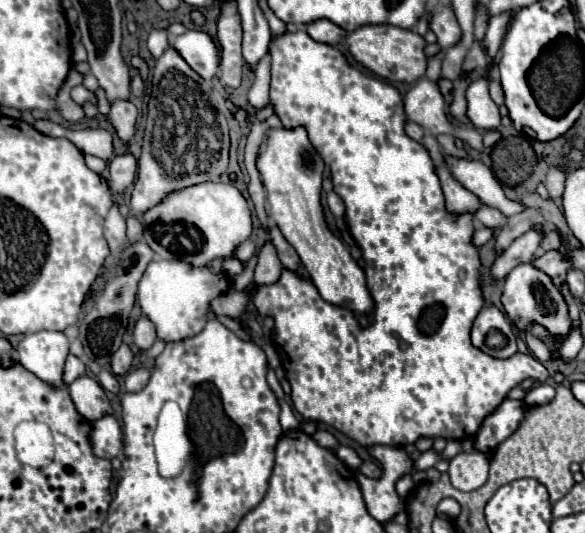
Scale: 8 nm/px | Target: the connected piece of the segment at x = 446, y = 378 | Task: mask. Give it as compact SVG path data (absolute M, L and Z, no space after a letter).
M304 30L298 32L286 32L286 36L272 40L270 44L270 54L272 54L272 80L270 80L270 100L276 108L278 118L282 120L282 124L286 128L294 128L298 124L302 124L308 130L308 138L312 142L312 146L320 152L320 156L324 158L326 164L330 164L330 172L332 172L332 182L334 182L334 192L344 200L346 204L346 222L350 226L352 236L358 240L358 246L364 252L364 262L366 262L366 276L368 276L368 288L372 292L374 304L376 304L376 316L374 322L366 328L362 328L356 320L356 314L352 310L328 304L326 300L320 298L316 286L312 284L312 280L302 278L300 274L292 272L292 270L284 270L280 280L268 286L256 286L256 290L252 292L252 302L258 310L258 314L262 318L270 316L274 320L274 346L276 352L280 354L280 360L284 364L286 370L286 378L290 382L290 398L294 408L304 416L304 418L312 418L318 422L326 422L326 426L332 426L334 430L346 434L348 438L352 438L354 442L362 444L364 448L376 446L376 444L386 444L386 446L406 446L406 444L414 444L418 438L422 436L430 436L430 438L454 438L454 440L466 440L466 438L474 438L474 434L478 432L482 420L486 418L486 414L490 414L496 404L500 404L504 400L504 396L508 394L510 388L514 388L516 384L520 384L522 380L530 378L538 384L546 382L548 378L548 370L544 368L544 364L540 360L536 360L530 354L522 354L516 352L512 358L508 360L498 360L492 358L484 352L480 352L478 348L472 346L470 342L470 328L472 328L472 320L476 318L476 314L482 308L482 294L480 294L480 274L478 274L478 250L476 246L472 246L472 216L450 216L444 208L444 196L442 196L442 188L440 188L440 180L434 174L434 164L428 156L428 152L424 150L424 146L412 138L408 138L404 134L404 106L402 106L402 98L398 94L398 90L394 86L390 86L386 80L362 74L360 70L356 70L354 66L350 66L346 62L346 58L332 46L328 44L320 44L316 40L312 40Z

